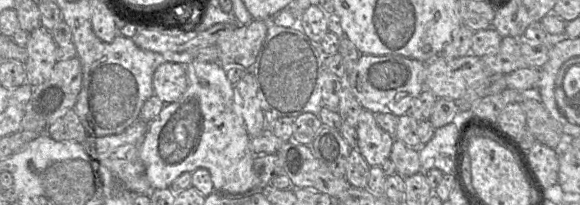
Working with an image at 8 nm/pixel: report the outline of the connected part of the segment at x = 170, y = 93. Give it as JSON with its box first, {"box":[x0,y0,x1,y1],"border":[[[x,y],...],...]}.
{"box":[152,63,188,104],"border":[[[163,63],[155,70],[152,79],[154,95],[165,104],[177,101],[188,86],[185,65]]]}

